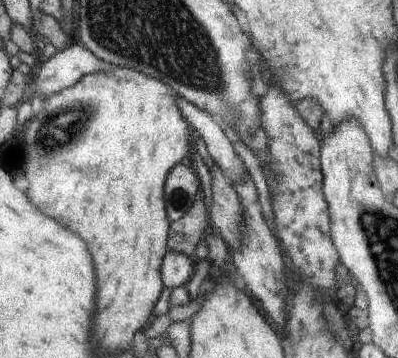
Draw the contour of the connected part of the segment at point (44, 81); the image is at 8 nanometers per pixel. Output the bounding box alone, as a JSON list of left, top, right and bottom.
[30,42,111,99]

